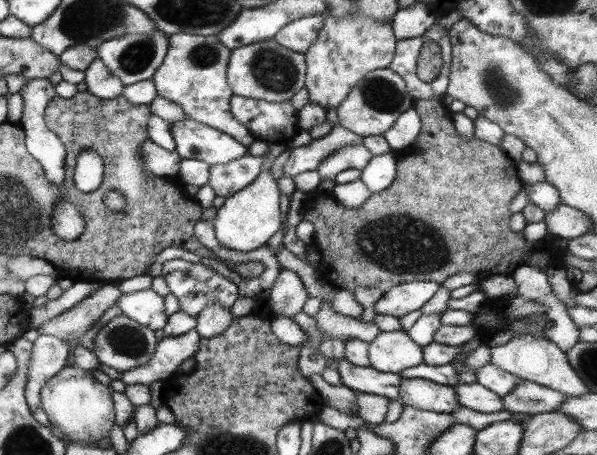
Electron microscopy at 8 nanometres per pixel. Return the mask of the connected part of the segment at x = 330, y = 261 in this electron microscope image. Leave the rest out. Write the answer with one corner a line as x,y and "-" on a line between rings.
442,98
416,99
414,100
413,108
420,118
420,131
417,134
417,138
415,138
415,141
412,143
411,151
409,151
407,155
401,155
396,158
395,179
391,182
389,187
385,188
383,191
372,193
371,197
363,202
363,205
355,208
345,208
345,206
333,199
331,193
317,192
316,189
309,192
311,196
305,197
305,214
303,214
303,220
310,221
311,225
313,225
312,241
320,254
323,280
353,295
353,290
361,286
375,286
383,293
399,282
410,282
413,280
433,281
440,285
443,283
444,279
447,279
447,276
459,272
471,271
475,274
475,281
473,281
473,284
479,285
481,280
493,274
512,276
512,271
522,265
537,268
539,271
545,273
545,275
547,275
547,268
549,268
549,266
555,268
562,265
560,251
553,249
552,246
546,249
537,249
536,243
527,243
527,241
523,239
522,232
513,232
509,227
509,219
511,216
509,202
511,202
515,194
523,187
523,183
517,175
516,163
510,160
499,146
485,143
485,141
477,139
475,136
469,137
469,139
461,139
454,131
451,119
449,118
450,113
442,103

